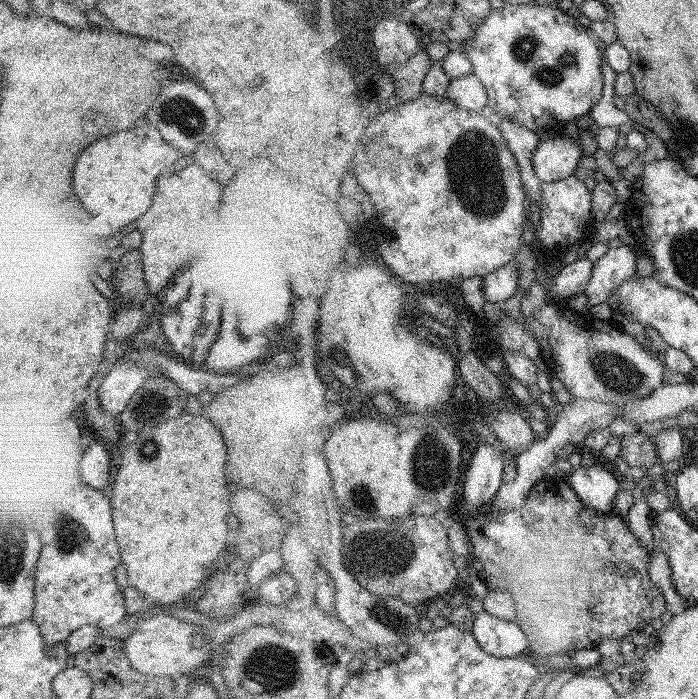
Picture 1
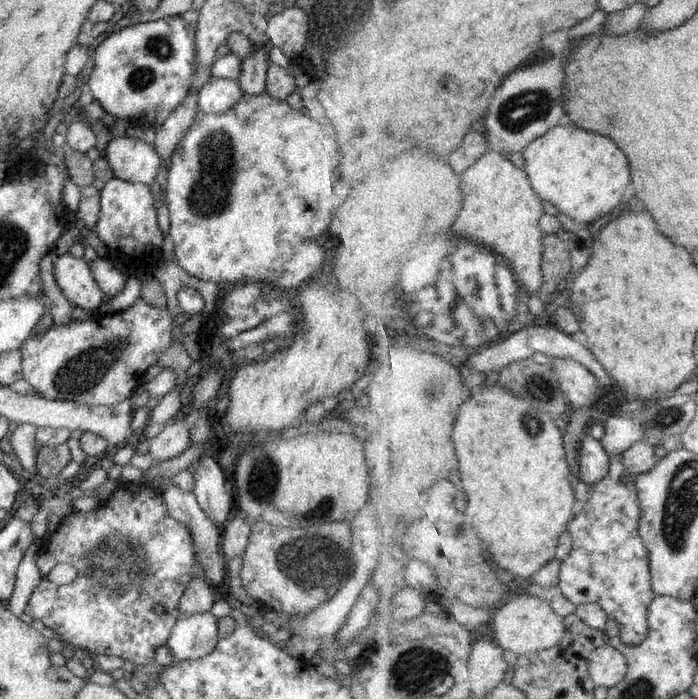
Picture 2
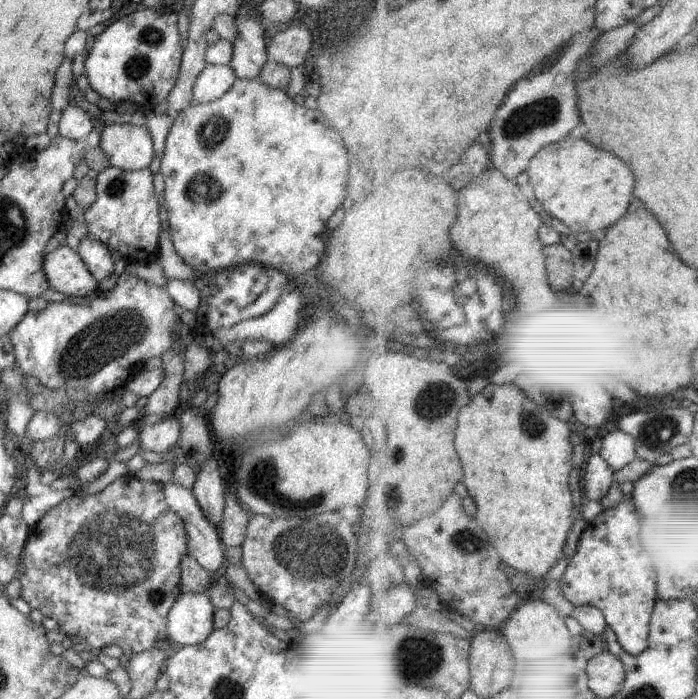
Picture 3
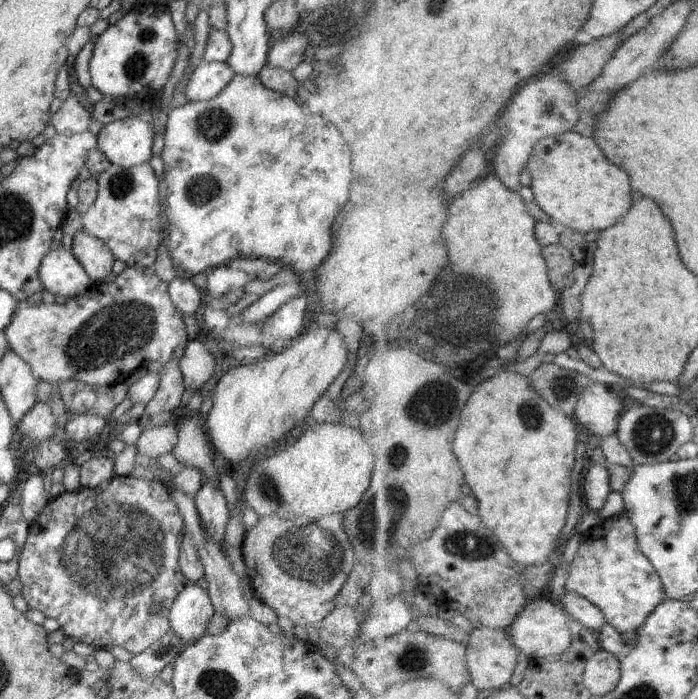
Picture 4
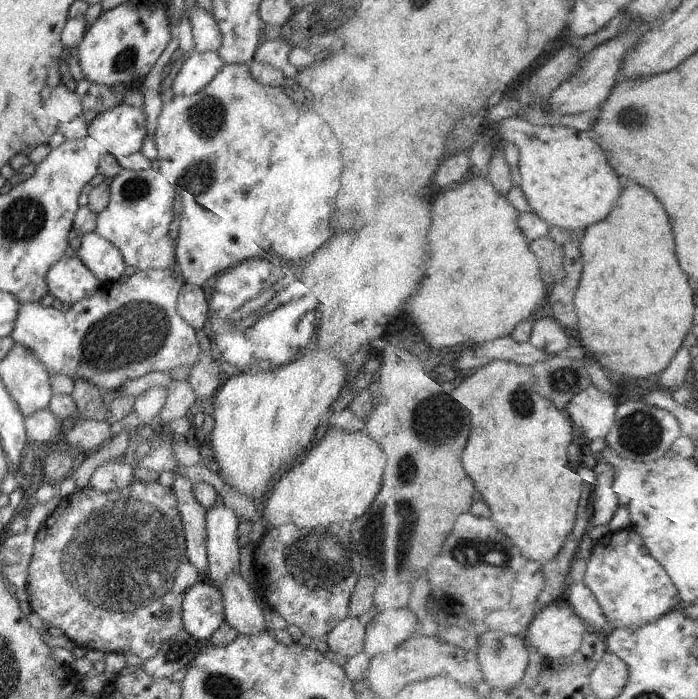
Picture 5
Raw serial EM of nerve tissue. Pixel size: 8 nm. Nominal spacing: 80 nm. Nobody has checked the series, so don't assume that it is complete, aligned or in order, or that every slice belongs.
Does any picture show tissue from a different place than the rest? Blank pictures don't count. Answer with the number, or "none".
none

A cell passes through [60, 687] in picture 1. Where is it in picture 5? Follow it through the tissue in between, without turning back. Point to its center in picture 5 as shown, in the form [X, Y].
[611, 678]

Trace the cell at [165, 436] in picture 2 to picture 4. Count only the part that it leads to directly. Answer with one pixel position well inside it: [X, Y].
[157, 441]

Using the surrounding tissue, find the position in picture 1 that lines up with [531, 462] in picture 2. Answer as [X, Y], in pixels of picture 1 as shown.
[152, 479]

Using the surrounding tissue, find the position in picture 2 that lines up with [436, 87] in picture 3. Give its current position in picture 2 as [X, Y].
[432, 76]

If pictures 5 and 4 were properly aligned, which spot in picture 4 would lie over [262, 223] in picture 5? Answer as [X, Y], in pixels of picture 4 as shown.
[272, 229]

